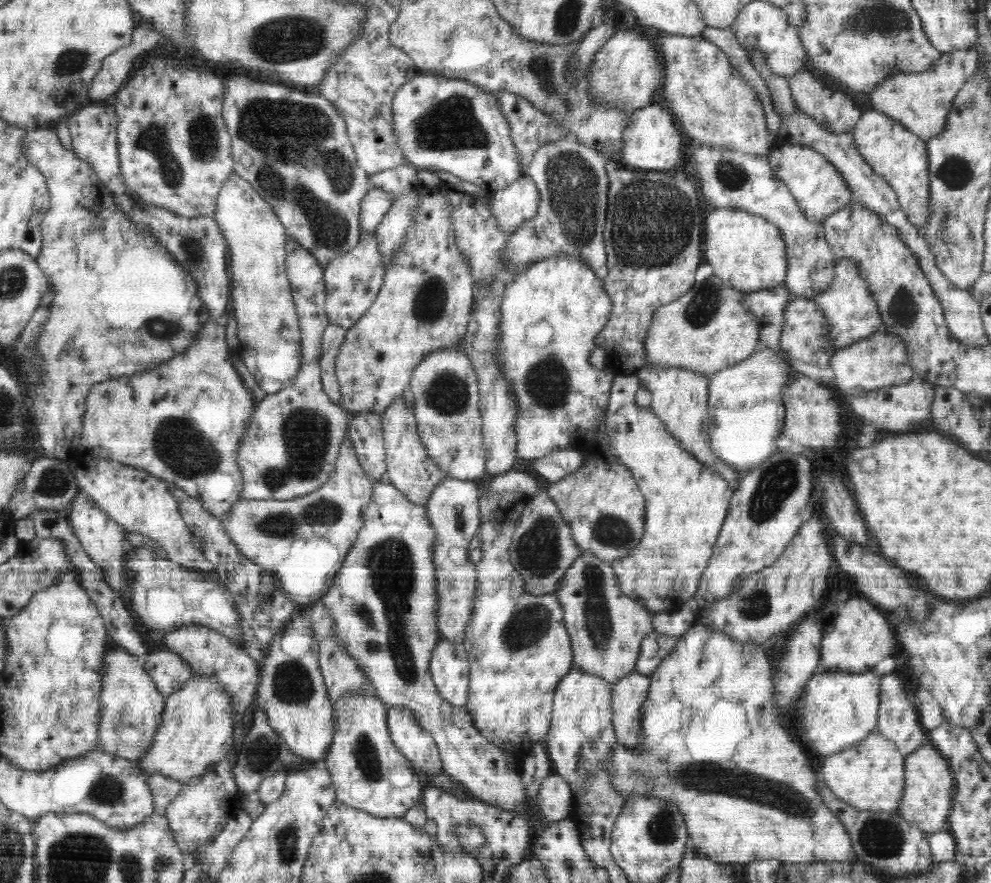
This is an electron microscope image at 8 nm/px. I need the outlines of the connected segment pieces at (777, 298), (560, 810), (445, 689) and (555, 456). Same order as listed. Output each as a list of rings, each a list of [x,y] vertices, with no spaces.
[[[784,285],[746,293],[742,303],[744,303],[746,311],[750,311],[758,318],[758,322],[762,326],[760,334],[758,334],[760,335],[759,345],[755,351],[761,351],[768,347],[778,347],[784,328],[784,310],[793,296]]]
[[[552,768],[536,797],[542,818],[549,824],[570,818],[573,800],[570,783]]]
[[[440,639],[430,658],[429,671],[438,693],[448,704],[457,707],[466,705],[470,663],[463,644]]]
[[[560,449],[542,458],[533,459],[533,467],[549,482],[556,482],[586,464],[586,456],[576,449]]]

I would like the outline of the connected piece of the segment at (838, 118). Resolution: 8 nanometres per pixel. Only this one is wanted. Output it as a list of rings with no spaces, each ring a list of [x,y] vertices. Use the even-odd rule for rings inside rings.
[[[808,68],[802,71],[798,70],[788,80],[796,109],[812,115],[814,121],[824,127],[826,131],[832,131],[832,133],[848,132],[860,120],[862,110],[856,105],[854,99],[848,97],[844,90],[834,87],[826,79],[818,76],[813,70]]]

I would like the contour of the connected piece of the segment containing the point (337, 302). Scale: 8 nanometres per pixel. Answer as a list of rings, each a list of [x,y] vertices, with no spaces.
[[[361,232],[358,244],[346,254],[331,260],[323,271],[328,320],[330,324],[348,330],[372,306],[385,277],[385,266],[374,232]]]

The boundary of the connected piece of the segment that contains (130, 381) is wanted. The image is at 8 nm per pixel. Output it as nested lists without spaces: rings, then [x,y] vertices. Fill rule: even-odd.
[[[210,320],[196,340],[169,362],[134,375],[113,377],[97,383],[85,401],[80,449],[87,460],[108,459],[144,469],[180,487],[197,499],[210,514],[224,518],[241,499],[243,476],[237,463],[240,441],[252,420],[254,400],[245,381],[238,376],[226,344],[226,327]]]

